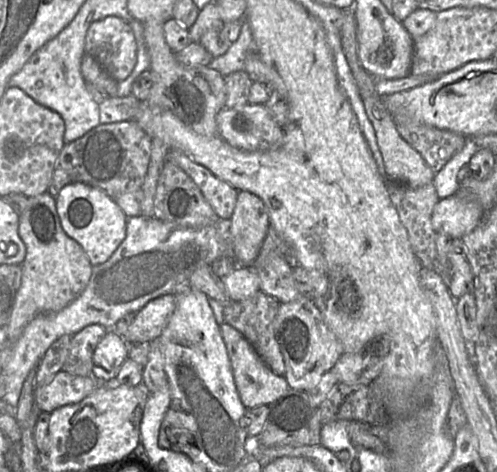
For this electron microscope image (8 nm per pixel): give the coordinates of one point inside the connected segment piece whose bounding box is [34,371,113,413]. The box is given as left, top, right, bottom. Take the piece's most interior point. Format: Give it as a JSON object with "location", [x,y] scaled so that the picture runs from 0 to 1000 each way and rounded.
{"location":[131,824]}

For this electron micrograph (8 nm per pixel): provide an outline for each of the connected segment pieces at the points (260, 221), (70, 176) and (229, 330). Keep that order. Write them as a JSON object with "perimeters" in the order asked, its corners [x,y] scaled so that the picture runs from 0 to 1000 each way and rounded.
{"perimeters":[[[[481,405],[463,462],[469,544],[479,564],[505,566],[541,489],[541,453],[529,424],[499,405]]],[[[274,256],[201,263],[163,292],[129,307],[97,407],[113,419],[129,394],[151,386],[197,398],[225,422],[274,405],[294,375],[304,318],[306,294]]],[[[449,684],[443,697],[463,761],[473,816],[495,867],[543,858],[579,831],[584,820],[575,801],[553,792],[479,699],[457,684]]]]}

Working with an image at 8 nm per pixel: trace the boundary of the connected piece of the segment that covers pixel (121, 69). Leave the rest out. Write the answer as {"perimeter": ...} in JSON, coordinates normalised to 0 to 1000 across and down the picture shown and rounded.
{"perimeter":[[[235,34],[189,47],[173,72],[171,114],[189,121],[233,172],[252,169],[276,131],[276,93],[264,55]]]}

